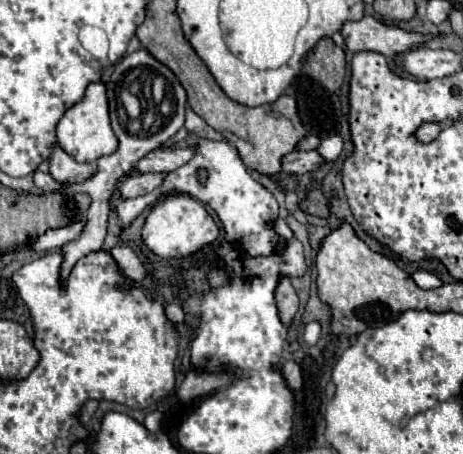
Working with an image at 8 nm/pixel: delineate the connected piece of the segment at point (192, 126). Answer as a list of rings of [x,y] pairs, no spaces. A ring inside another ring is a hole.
[[[187,106],[187,118],[185,118],[185,132],[187,134],[199,134],[201,138],[211,138],[211,140],[221,141],[223,136],[211,126],[207,126],[189,106]]]

